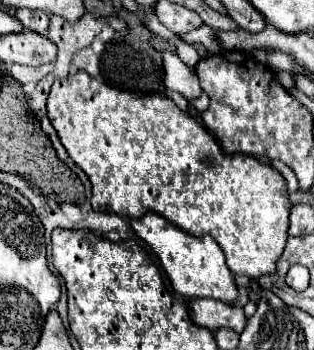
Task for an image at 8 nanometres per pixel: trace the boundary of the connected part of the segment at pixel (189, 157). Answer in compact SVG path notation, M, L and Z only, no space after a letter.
M78 71L62 81L54 81L50 97L48 97L48 117L54 125L54 129L58 131L58 137L62 141L62 145L66 147L66 151L70 153L70 157L74 159L74 163L88 175L88 179L92 181L92 207L94 211L114 211L118 215L126 215L130 219L142 217L146 211L154 211L162 217L166 217L170 223L174 223L176 227L180 227L182 231L188 231L190 235L210 235L216 239L216 243L222 247L224 255L226 255L226 265L234 275L244 275L250 279L260 279L262 275L270 275L276 273L276 261L280 259L280 255L284 253L284 243L288 239L288 215L292 209L292 203L288 199L288 191L286 191L286 181L282 179L282 175L272 169L266 163L260 163L258 159L250 157L250 155L242 155L242 153L224 153L220 143L208 133L208 129L204 125L200 125L196 119L192 119L190 115L182 113L168 97L158 97L158 95L146 95L146 97L134 97L128 91L120 91L114 87L108 87L106 83L90 77L84 71Z

